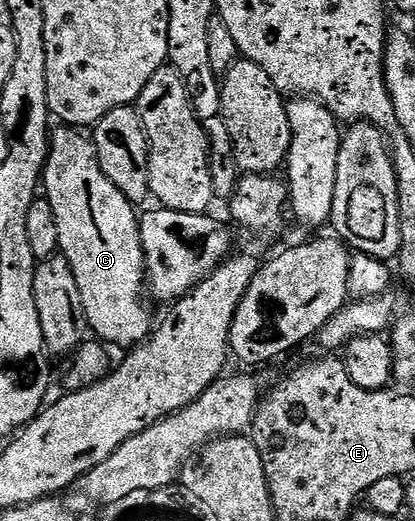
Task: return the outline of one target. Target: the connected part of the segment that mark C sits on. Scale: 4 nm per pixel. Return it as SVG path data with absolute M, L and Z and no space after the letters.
M60 126L57 129L57 132L55 129L50 136L48 163L44 165L42 188L50 206L54 206L54 218L58 218L60 252L69 260L74 278L77 279L87 327L105 345L135 346L147 340L154 328L152 312L144 305L146 269L137 209L123 196L118 186L103 173L93 141L83 131L71 126Z

